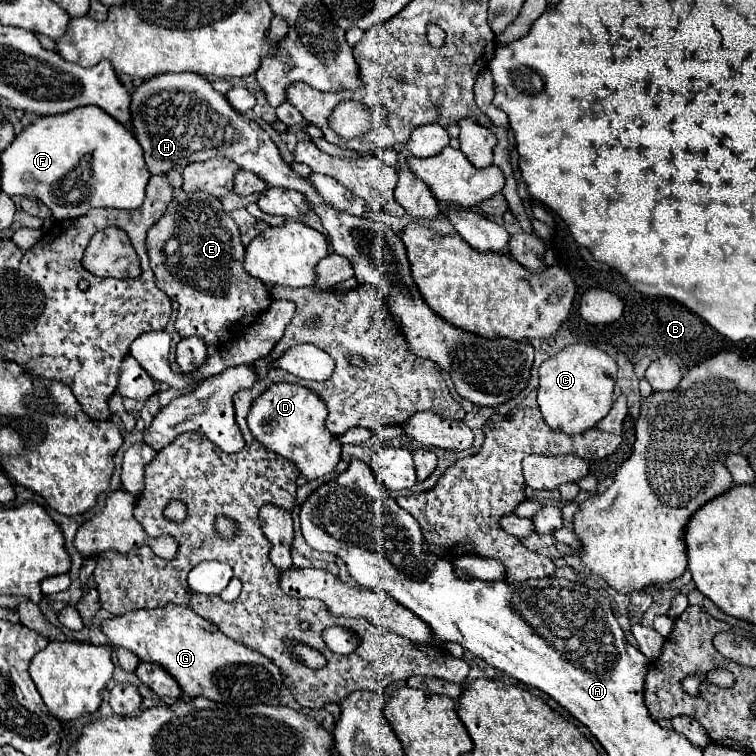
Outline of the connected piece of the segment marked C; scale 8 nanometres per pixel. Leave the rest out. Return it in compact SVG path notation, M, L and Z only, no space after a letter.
M571 344L553 358L545 360L539 368L537 392L537 402L545 424L569 436L595 428L611 410L615 374L615 360L599 348L587 344Z

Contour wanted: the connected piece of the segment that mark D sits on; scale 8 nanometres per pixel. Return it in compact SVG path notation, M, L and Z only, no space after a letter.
M275 384L253 400L247 424L257 442L293 462L299 474L311 482L333 472L341 460L341 442L327 430L325 418L327 406L315 392L299 384Z

